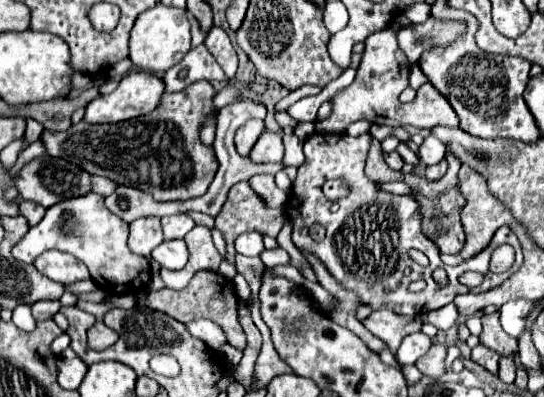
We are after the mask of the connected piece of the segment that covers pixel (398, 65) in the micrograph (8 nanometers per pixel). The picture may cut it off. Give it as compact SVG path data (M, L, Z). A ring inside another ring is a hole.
M399 19L389 25L389 29L381 29L373 35L367 37L365 41L365 53L361 59L361 65L357 69L355 81L333 95L331 101L331 113L323 121L315 121L315 131L319 133L343 133L351 123L359 119L367 119L369 123L379 123L379 125L391 125L391 127L403 127L411 125L419 129L431 129L437 125L447 125L447 127L459 127L459 117L453 113L453 107L437 89L429 83L425 83L412 103L402 104L399 100L401 91L409 87L409 71L411 65L405 57L405 53L397 45L397 29L403 25Z

